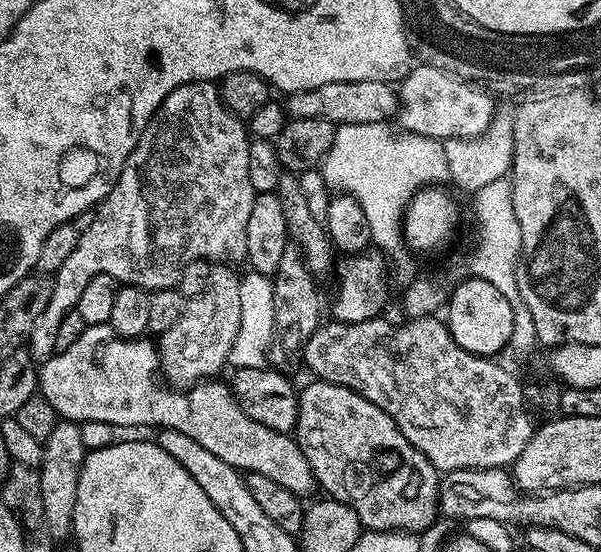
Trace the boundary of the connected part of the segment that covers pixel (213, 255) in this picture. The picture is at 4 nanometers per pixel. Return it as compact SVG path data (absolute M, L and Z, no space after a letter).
M197 80L194 84L183 84L178 86L173 92L165 98L162 106L150 118L150 122L144 127L136 137L134 150L126 158L122 170L116 178L116 185L106 194L95 209L90 226L81 231L78 238L78 246L74 246L74 251L70 253L70 258L62 262L62 266L52 276L54 282L54 291L50 293L50 302L46 302L46 310L38 314L38 319L34 321L34 326L30 330L26 347L28 353L33 356L37 362L43 362L49 356L56 352L54 338L58 322L66 314L74 311L78 298L82 298L82 290L98 274L110 274L110 278L119 280L121 285L132 284L136 288L142 288L148 292L157 292L160 288L176 288L180 282L182 270L190 262L195 260L206 260L209 262L236 262L232 260L243 261L246 257L246 222L250 222L250 209L254 207L254 202L258 193L254 186L250 186L250 132L246 127L245 121L241 117L235 116L224 104L224 99L220 97L220 89L215 83L206 80Z

